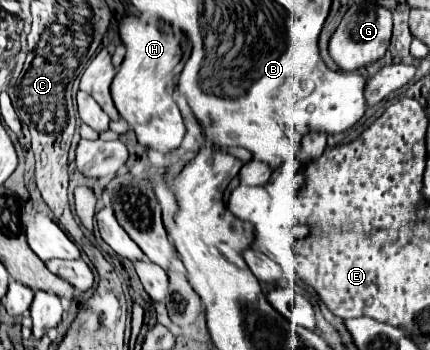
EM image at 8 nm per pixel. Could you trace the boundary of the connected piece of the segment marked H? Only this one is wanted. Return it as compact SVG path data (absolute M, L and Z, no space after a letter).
M123 18L119 24L121 40L127 48L127 56L113 80L111 96L121 118L133 128L137 142L145 148L169 154L179 148L187 132L183 116L173 100L173 68L181 60L181 34L169 34L165 26L149 22L149 18Z

